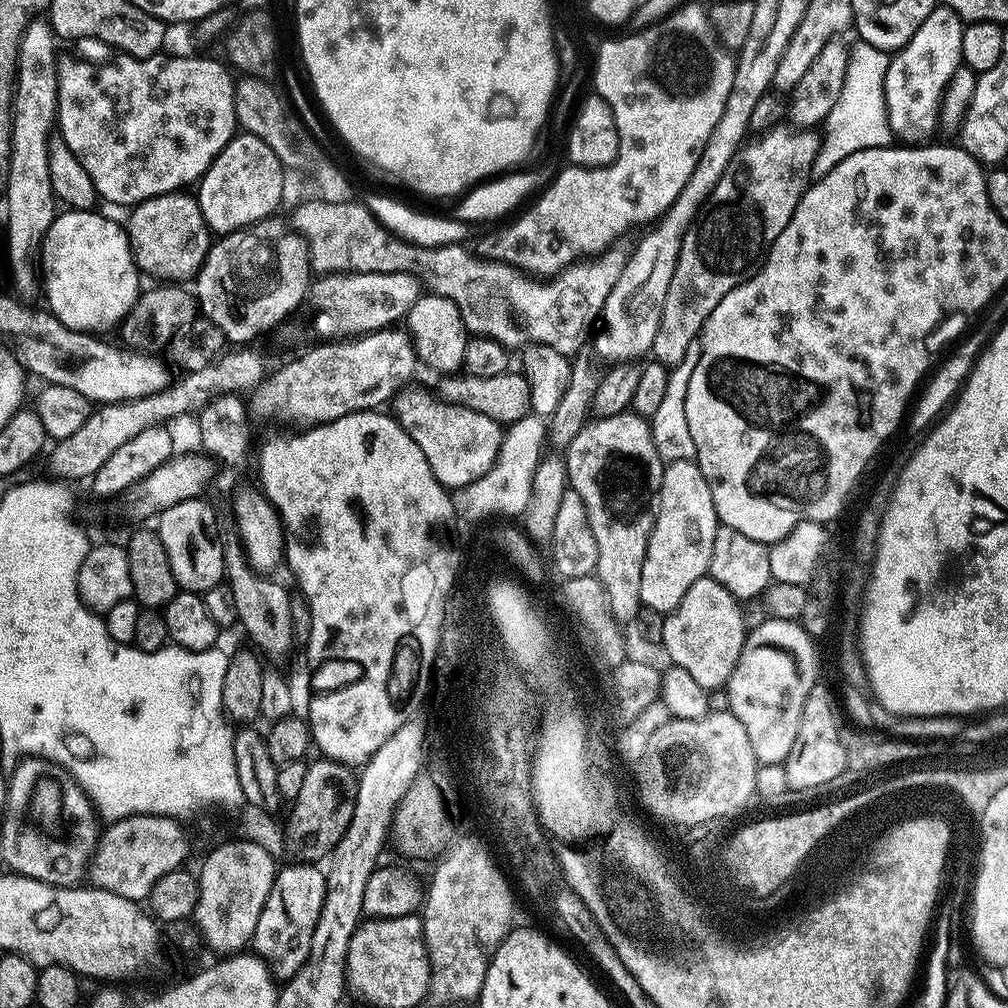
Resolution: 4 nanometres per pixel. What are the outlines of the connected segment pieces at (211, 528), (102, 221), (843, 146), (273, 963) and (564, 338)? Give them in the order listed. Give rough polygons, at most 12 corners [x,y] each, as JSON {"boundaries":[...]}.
{"boundaries":[[[204,498],[158,516],[177,589],[221,587],[224,545]],[[56,215],[38,264],[47,311],[106,334],[142,291],[125,225]],[[849,47],[842,94],[822,125],[813,177],[894,135],[889,53]],[[276,873],[250,948],[277,981],[310,954],[325,873]],[[362,202],[300,203],[319,274],[409,272],[509,350],[576,356],[624,268],[543,280],[458,244],[423,248]]]}

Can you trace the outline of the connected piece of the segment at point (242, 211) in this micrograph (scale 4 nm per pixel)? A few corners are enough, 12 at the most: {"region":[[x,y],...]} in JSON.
{"region":[[245,131],[198,181],[209,229],[259,225],[281,207],[274,150]]}

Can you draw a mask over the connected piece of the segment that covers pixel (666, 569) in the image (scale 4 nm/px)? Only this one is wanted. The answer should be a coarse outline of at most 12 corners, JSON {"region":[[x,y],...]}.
{"region":[[695,460],[667,462],[640,603],[709,575],[718,521]]}

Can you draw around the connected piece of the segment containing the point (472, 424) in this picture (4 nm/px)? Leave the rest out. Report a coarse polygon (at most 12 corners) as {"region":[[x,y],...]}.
{"region":[[401,387],[391,415],[455,490],[492,468],[502,425]]}

